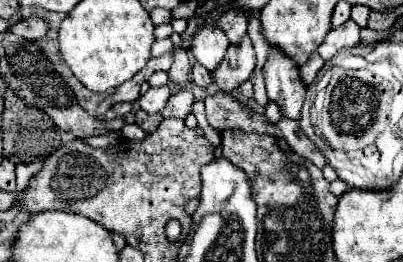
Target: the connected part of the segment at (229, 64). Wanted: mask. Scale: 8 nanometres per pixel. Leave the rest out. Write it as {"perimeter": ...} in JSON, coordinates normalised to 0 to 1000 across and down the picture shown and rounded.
{"perimeter":[[[615,134],[600,149],[600,164],[571,172],[561,218],[536,256],[536,279],[526,279],[526,309],[536,317],[536,332],[556,355],[571,355],[591,324],[600,324],[635,256],[630,218],[635,210]]]}

